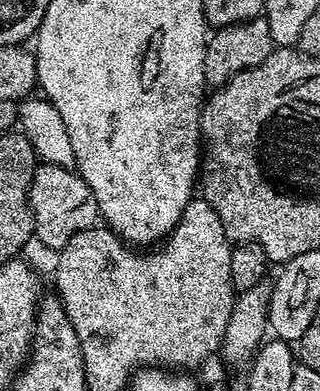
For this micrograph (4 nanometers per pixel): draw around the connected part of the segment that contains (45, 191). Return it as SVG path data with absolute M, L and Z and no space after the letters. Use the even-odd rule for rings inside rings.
M38 163L33 169L33 181L29 187L29 205L33 211L36 243L52 250L67 246L75 234L94 227L99 220L95 194L73 168Z

